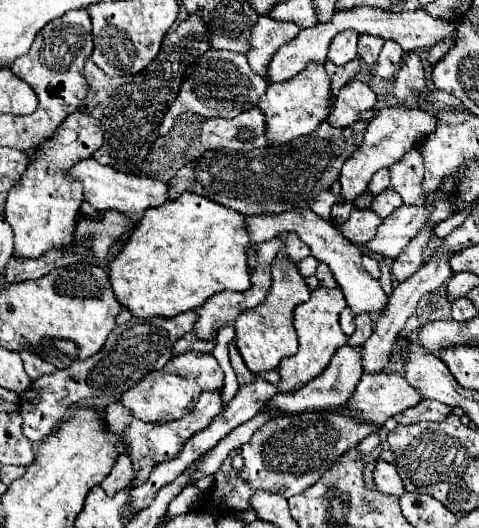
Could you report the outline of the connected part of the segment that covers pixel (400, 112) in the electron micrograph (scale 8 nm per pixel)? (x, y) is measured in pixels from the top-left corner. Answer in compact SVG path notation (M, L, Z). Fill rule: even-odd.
M394 106L394 108L380 110L374 116L374 120L368 122L366 132L364 132L364 142L344 162L342 172L340 172L340 182L337 180L331 186L330 190L335 195L336 201L341 202L342 198L354 200L360 192L364 192L368 188L368 182L376 170L388 168L390 164L394 164L398 158L402 158L404 152L410 150L410 146L414 146L414 142L418 138L424 138L434 130L436 130L436 118L434 118L434 114L430 114L426 110L408 108L408 106ZM340 184L342 184L342 197Z

